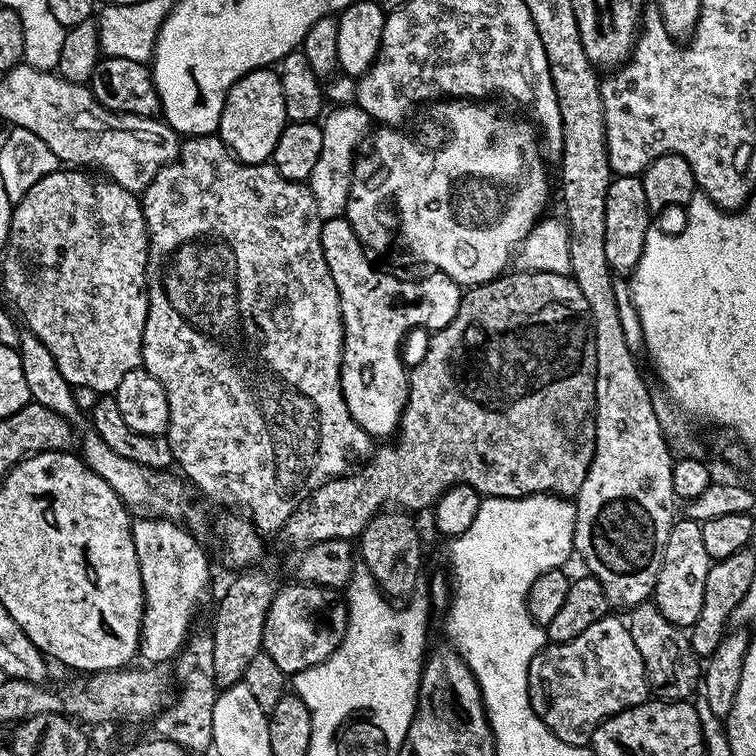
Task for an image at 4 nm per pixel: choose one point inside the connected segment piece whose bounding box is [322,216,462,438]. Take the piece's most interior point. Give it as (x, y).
(378, 309)

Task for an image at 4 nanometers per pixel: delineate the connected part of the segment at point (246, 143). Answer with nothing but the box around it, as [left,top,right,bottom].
[218,68,286,164]

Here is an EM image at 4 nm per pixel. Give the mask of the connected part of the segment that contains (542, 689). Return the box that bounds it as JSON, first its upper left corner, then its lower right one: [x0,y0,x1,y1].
[528,615,649,746]

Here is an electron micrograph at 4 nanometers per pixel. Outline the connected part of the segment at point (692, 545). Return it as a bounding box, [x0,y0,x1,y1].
[654,518,710,630]

